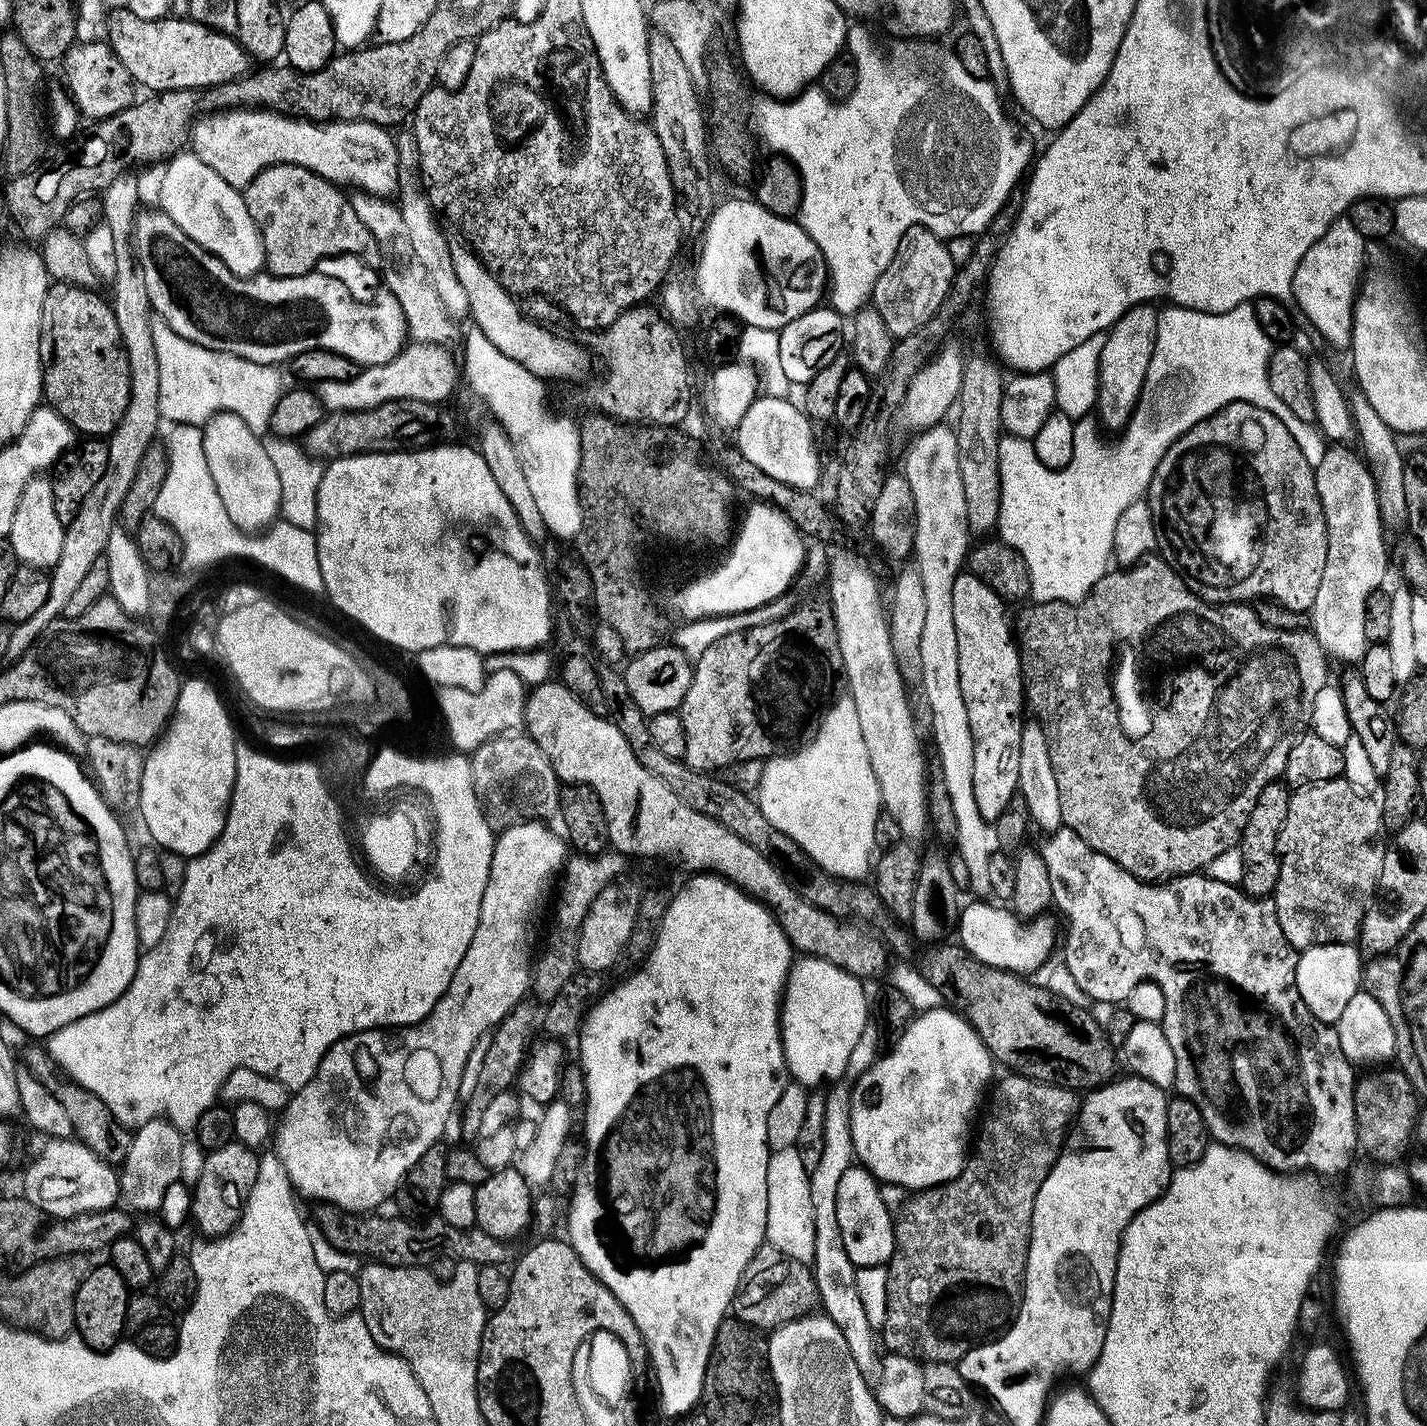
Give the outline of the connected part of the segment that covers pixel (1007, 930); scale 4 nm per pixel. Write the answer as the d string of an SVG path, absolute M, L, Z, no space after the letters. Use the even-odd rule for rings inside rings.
M965 903L959 909L958 915L959 943L973 960L977 960L979 964L986 964L989 968L1003 968L1013 974L1036 972L1045 963L1044 968L1049 963L1048 951L1052 948L1051 942L1048 941L1047 928L1044 926L1027 928L1024 925L1027 923L1021 922L1015 912L1004 908L995 908L992 904Z

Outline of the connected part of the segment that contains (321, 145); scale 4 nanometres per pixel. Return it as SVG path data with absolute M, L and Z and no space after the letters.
M229 108L204 114L192 125L190 137L191 151L214 174L218 174L227 184L238 189L247 188L248 184L262 170L274 164L298 164L329 180L337 186L357 184L356 188L379 197L391 197L392 191L400 184L402 161L396 150L393 133L378 124L361 120L334 120L317 122L307 118L297 118L292 114L281 114L266 108Z

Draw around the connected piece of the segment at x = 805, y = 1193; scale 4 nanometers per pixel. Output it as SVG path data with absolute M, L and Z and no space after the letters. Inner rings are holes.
M787 1148L768 1157L768 1214L766 1240L790 1258L811 1261L815 1254L816 1218L811 1200L810 1170L802 1162L800 1149Z

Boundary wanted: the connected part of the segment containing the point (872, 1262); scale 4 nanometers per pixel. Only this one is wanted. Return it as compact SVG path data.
M851 1166L842 1174L841 1182L838 1184L837 1194L837 1218L841 1228L842 1240L845 1243L846 1253L856 1265L857 1269L879 1268L887 1265L892 1258L892 1251L896 1249L896 1229L894 1227L894 1216L883 1202L880 1193L881 1185L875 1176L863 1166Z

